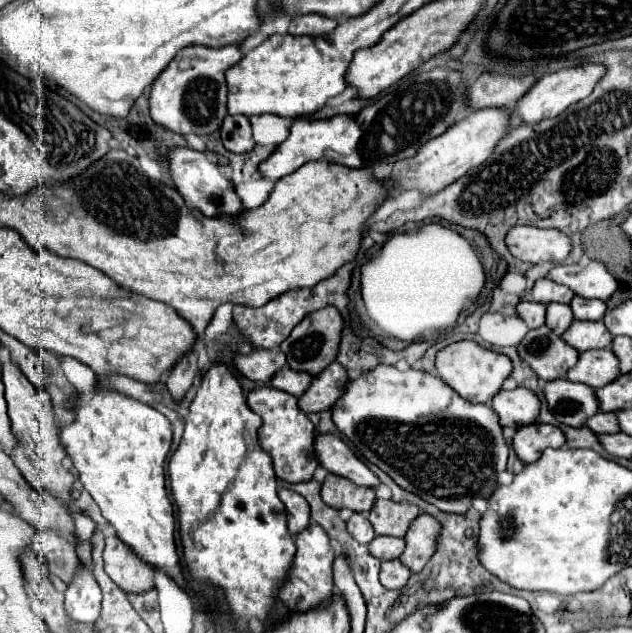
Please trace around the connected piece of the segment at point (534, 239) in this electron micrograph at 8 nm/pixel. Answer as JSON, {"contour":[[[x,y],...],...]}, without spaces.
{"contour":[[[513,226],[505,236],[505,244],[515,258],[529,264],[561,264],[571,252],[571,240],[553,228],[545,230],[531,226]]]}

